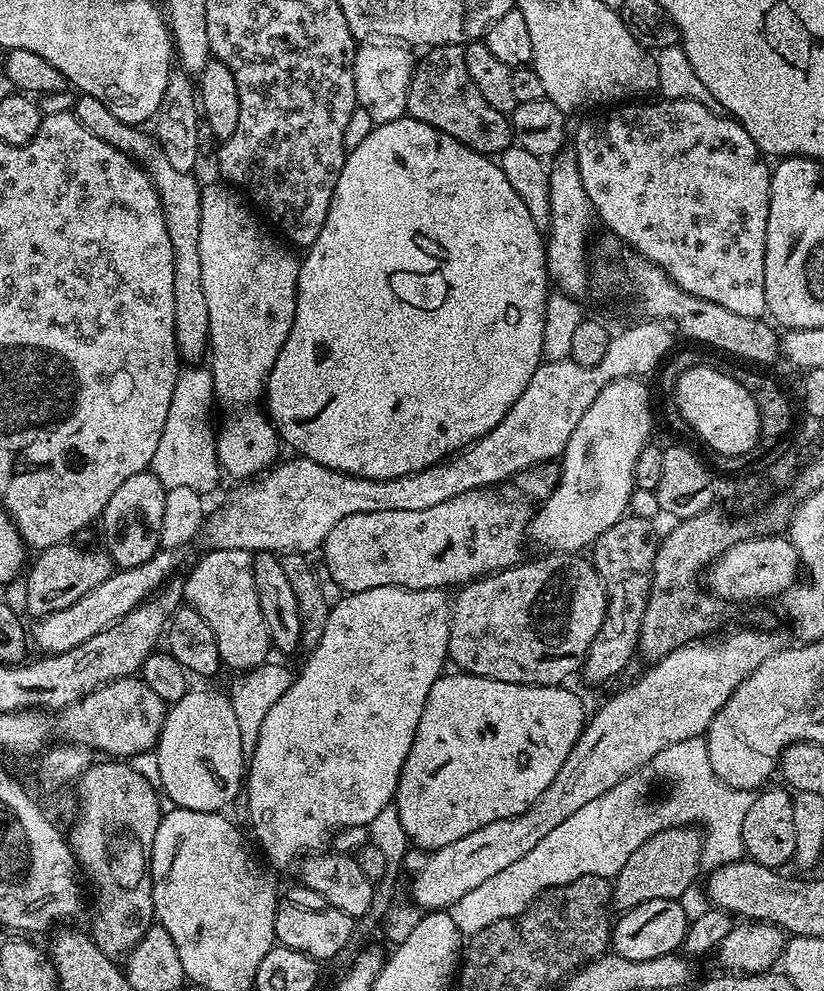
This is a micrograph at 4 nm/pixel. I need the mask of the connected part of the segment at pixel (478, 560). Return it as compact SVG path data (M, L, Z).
M475 488L466 494L458 494L458 498L450 498L450 502L441 502L438 506L430 506L430 510L374 510L374 514L350 514L350 518L342 518L342 522L338 522L338 526L334 526L334 530L330 530L330 534L324 539L322 555L324 555L324 564L328 567L329 578L341 588L339 591L344 594L350 592L361 592L362 590L374 590L374 586L398 586L399 588L409 588L410 590L422 590L423 588L443 588L448 590L451 589L451 584L456 584L455 586L463 586L471 584L472 581L481 579L491 573L499 572L502 568L515 568L517 564L521 563L522 557L525 555L525 553L523 554L524 536L526 540L526 533L530 528L530 508L528 512L527 506L529 507L529 505L527 503L524 503L524 505L519 504L516 500L503 500L503 498L496 492L499 491L489 490L486 488Z

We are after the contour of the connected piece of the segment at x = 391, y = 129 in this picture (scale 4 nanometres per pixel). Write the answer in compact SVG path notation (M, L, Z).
M401 118L394 122L386 122L373 127L370 134L356 148L351 149L344 157L342 174L338 178L338 186L334 186L334 198L330 202L330 210L326 214L326 222L322 226L322 234L307 249L308 257L300 260L300 273L298 274L298 286L296 287L296 313L294 314L294 326L278 354L278 358L272 367L272 373L268 379L266 389L266 404L268 400L267 415L273 424L276 425L276 431L279 432L281 441L293 448L293 453L299 454L303 459L313 460L327 468L333 468L335 472L345 472L348 476L361 476L367 480L390 480L392 478L402 478L415 472L426 470L430 466L440 463L441 460L447 460L464 451L469 444L475 440L481 440L518 402L522 390L534 378L534 370L544 360L544 351L542 350L542 326L544 325L544 311L550 291L550 281L548 278L548 259L544 253L546 247L545 237L542 235L542 229L534 226L534 218L530 218L530 210L526 210L526 202L514 194L514 186L506 182L506 174L502 174L499 163L493 157L483 156L480 152L475 152L473 148L468 148L462 142L450 138L450 134L442 134L434 126L426 122L418 122L411 118Z

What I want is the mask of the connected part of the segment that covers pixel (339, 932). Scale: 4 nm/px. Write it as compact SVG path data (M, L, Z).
M303 886L283 889L280 901L276 903L274 930L276 939L290 950L302 950L307 956L313 956L321 962L331 962L338 950L350 938L354 929L354 918L350 914L342 914L338 906L330 906L318 890L310 890Z

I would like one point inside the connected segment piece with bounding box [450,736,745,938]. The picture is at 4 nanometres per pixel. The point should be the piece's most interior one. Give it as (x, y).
(595, 841)

